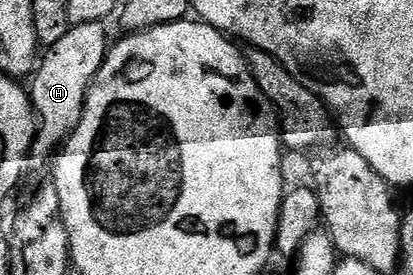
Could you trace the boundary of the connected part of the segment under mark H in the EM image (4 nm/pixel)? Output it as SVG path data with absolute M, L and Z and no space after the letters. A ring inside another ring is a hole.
M105 23L75 24L70 27L68 34L64 34L64 38L60 38L60 42L49 45L47 52L50 53L46 57L41 57L32 76L34 85L29 85L28 88L34 115L37 117L33 159L49 161L66 143L70 133L80 122L90 85L98 75L100 66L106 61L106 27Z

